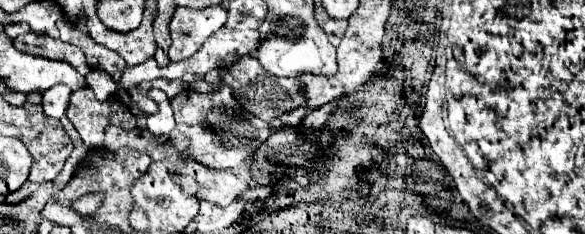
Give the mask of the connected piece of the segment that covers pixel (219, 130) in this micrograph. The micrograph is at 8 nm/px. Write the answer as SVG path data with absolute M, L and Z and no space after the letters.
M229 86L209 94L185 90L171 98L171 108L175 112L177 128L191 140L191 146L183 152L183 158L201 162L207 168L235 168L269 138L269 124L265 126L263 122L253 120L253 116L249 116L233 98Z

